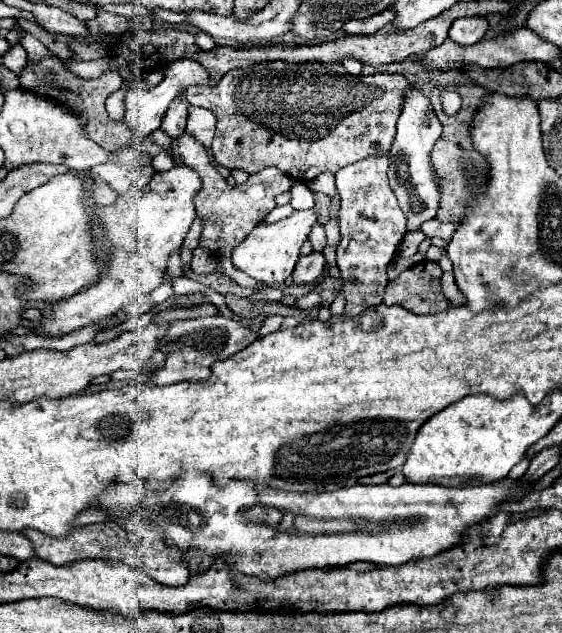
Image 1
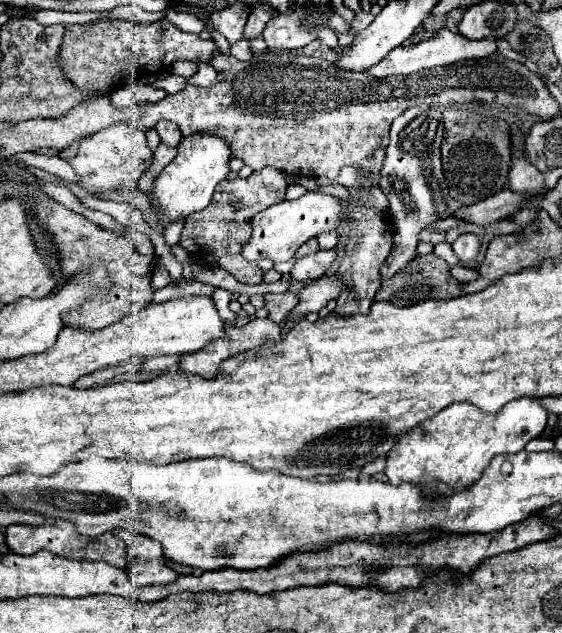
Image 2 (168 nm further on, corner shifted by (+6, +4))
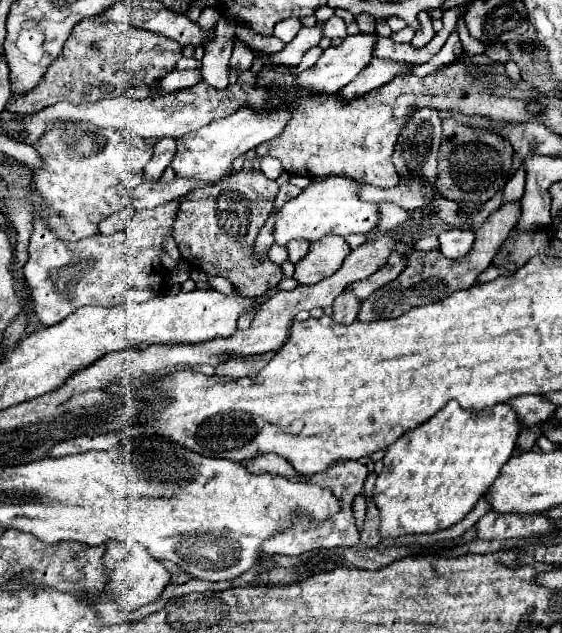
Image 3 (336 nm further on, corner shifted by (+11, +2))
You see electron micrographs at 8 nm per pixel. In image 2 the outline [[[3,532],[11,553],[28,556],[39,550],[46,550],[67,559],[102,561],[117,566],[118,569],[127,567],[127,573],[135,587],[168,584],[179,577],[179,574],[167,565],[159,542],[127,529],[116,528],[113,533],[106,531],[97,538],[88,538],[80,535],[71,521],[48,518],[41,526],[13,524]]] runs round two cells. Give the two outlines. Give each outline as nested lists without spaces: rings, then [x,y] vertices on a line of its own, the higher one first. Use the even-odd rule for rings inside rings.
[[[48,518],[41,526],[13,524],[3,532],[10,552],[16,555],[28,556],[39,552],[39,550],[46,550],[55,553],[55,555],[67,557],[67,559],[102,561],[117,566],[118,569],[127,567],[126,545],[120,540],[120,537],[115,536],[111,531],[106,531],[97,538],[88,538],[88,536],[80,535],[71,521]]]
[[[116,528],[113,533],[126,545],[127,573],[135,587],[177,580],[179,574],[167,565],[159,542],[122,528]]]

